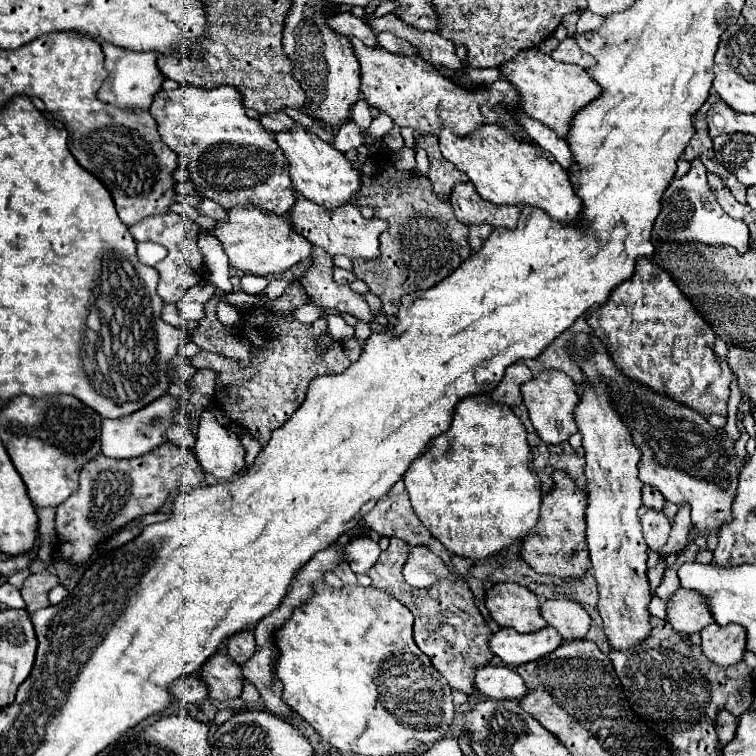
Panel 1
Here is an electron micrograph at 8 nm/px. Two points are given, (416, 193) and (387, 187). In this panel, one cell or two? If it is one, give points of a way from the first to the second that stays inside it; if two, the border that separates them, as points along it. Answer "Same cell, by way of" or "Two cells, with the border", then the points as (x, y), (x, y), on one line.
Same cell, by way of (402, 186)

